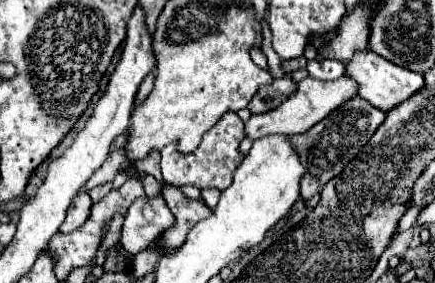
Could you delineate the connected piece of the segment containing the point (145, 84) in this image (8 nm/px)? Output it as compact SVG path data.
M150 72L144 78L136 94L134 107L141 104L148 97L154 86L154 79L155 79L155 75L153 72Z

